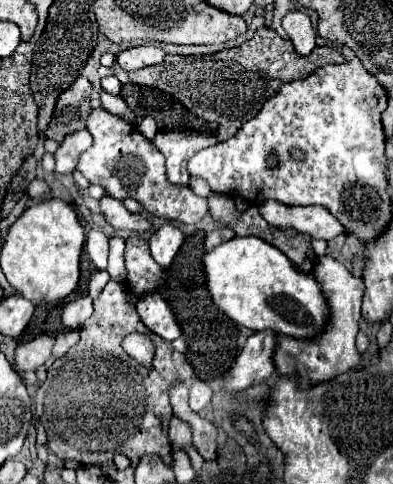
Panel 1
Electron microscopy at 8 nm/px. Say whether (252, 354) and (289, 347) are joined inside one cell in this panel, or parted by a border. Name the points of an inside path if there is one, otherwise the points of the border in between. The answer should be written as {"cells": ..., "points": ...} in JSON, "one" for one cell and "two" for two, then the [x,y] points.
{"cells":"two","points":[[276,374],[274,354],[276,341],[279,338],[279,335]]}

